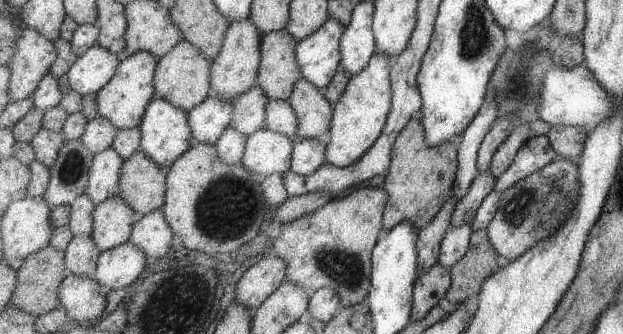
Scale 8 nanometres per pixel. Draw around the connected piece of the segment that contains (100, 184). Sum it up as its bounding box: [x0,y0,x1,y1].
[86,147,125,206]

